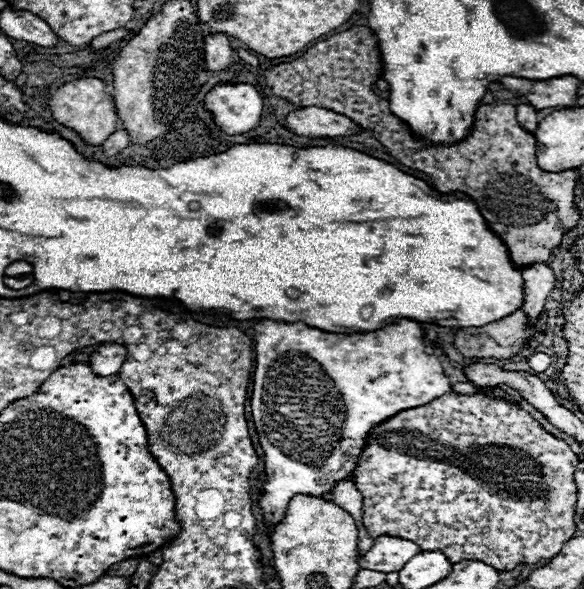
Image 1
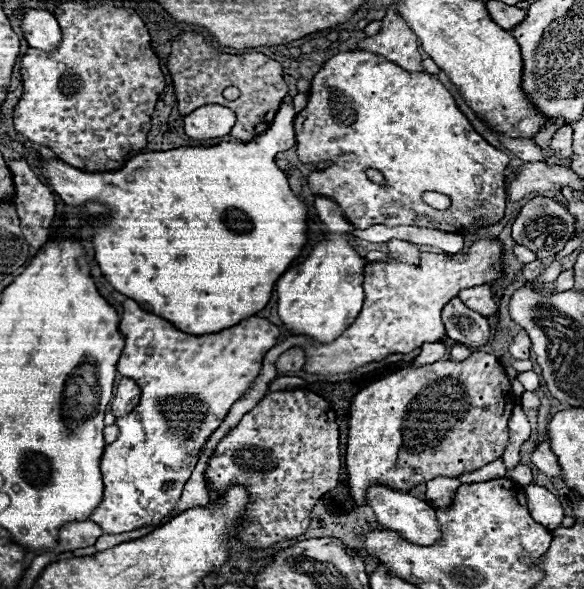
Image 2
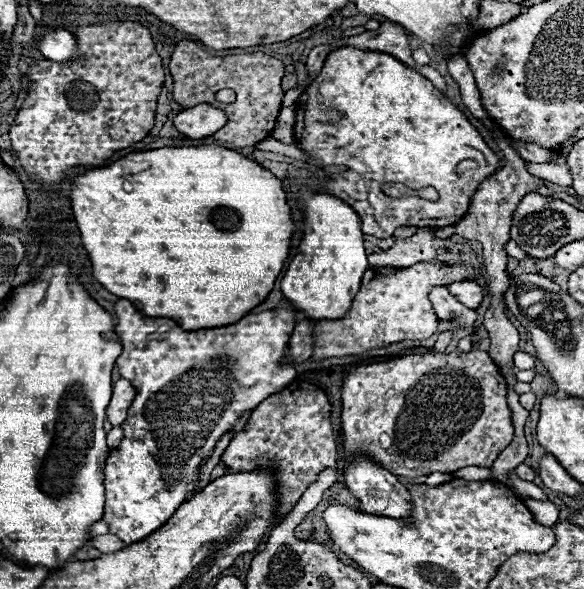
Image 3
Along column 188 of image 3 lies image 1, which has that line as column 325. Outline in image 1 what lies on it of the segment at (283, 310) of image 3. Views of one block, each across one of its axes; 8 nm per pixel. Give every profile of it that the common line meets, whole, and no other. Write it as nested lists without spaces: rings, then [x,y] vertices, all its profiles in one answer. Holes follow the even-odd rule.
[[[262,318],[254,332],[256,366],[252,376],[252,420],[258,430],[266,466],[264,494],[260,500],[266,534],[282,520],[290,498],[296,494],[326,496],[336,480],[352,476],[352,468],[364,448],[364,438],[376,422],[400,410],[424,406],[450,392],[450,380],[440,360],[424,352],[424,334],[414,320],[400,320],[398,324],[366,334],[334,334],[306,326],[304,322],[284,324]]]

